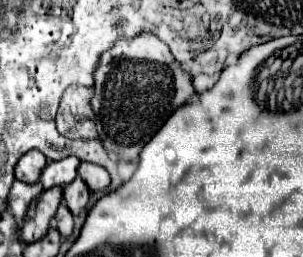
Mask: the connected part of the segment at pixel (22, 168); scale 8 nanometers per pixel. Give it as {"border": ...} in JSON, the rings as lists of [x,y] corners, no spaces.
{"border":[[[38,150],[26,152],[16,164],[16,180],[26,182],[26,184],[36,184],[42,176],[42,170],[46,168],[46,164],[48,164],[48,160],[42,152],[38,152]]]}

